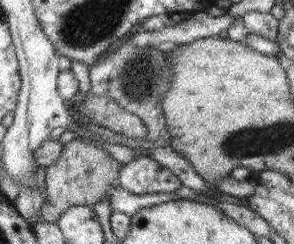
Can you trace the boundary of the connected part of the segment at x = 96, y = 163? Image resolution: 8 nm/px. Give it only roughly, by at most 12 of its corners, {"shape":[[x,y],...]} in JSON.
{"shape":[[91,139],[65,144],[47,168],[38,223],[95,206],[120,164]]}

